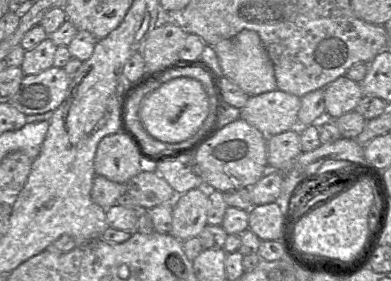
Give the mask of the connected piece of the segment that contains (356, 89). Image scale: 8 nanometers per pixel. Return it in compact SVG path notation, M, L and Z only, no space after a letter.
M343 75L325 85L324 99L326 117L336 119L341 115L353 111L364 94L358 82Z

